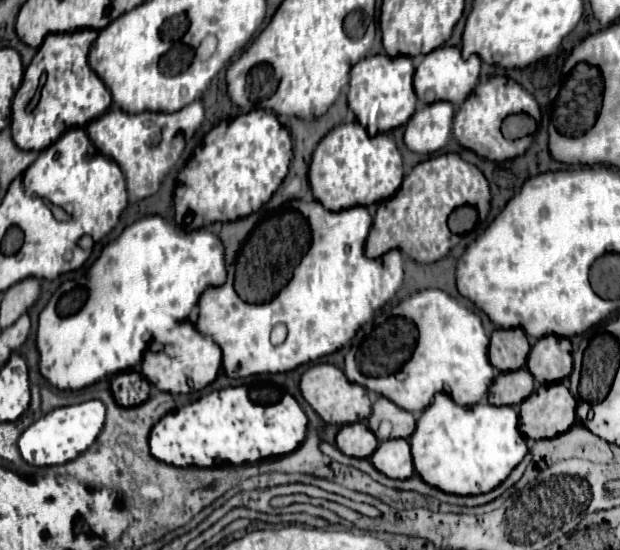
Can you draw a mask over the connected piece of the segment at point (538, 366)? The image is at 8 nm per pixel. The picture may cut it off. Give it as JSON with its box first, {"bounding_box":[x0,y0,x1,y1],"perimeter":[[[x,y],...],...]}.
{"bounding_box":[528,336,572,382],"perimeter":[[[544,336],[528,356],[528,370],[538,382],[560,382],[572,372],[572,344],[562,336]]]}

